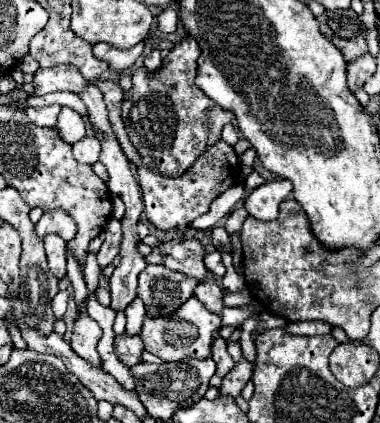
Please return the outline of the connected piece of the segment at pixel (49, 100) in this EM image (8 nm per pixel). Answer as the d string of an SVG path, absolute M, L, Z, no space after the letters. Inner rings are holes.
M54 92L44 96L30 96L27 99L28 107L43 107L52 104L60 104L60 106L72 106L76 112L80 112L82 116L88 114L88 110L84 108L84 102L80 100L80 96L76 96L74 92Z

